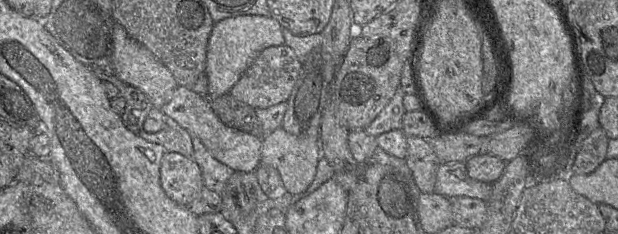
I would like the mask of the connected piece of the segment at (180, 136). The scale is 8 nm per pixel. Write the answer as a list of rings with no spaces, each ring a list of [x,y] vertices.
[[[165,115],[163,121],[166,126],[161,131],[149,133],[144,125],[135,129],[133,125],[127,126],[137,136],[163,146],[168,152],[176,152],[193,159],[193,144],[190,133],[181,127],[174,119]]]

